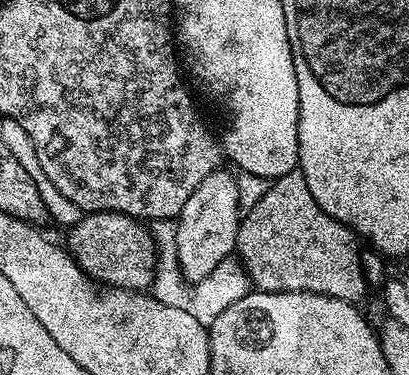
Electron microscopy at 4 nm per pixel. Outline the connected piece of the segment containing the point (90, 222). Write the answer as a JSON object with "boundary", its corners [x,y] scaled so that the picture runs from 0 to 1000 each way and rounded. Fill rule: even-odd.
{"boundary":[[[271,560],[210,568],[193,597],[166,605],[164,664],[220,741],[267,768],[355,779],[384,728],[384,648],[352,589]]]}

